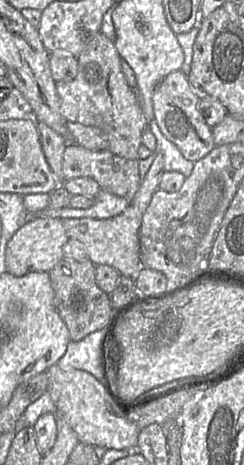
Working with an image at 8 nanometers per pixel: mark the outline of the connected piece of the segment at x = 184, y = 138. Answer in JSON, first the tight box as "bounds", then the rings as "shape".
{"bounds":[153,71,216,162],"shape":[[[174,71],[164,77],[153,93],[154,120],[161,133],[174,143],[189,161],[196,162],[216,147],[209,127],[200,114],[197,104],[200,98],[192,90],[188,76],[182,71]]]}

